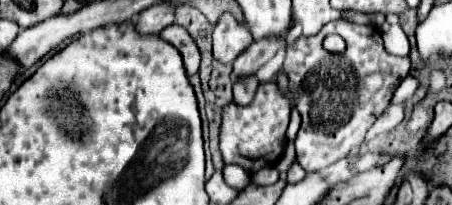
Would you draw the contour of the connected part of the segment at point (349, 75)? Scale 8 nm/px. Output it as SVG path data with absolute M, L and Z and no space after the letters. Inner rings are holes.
M345 20L329 22L315 36L299 36L295 42L289 42L285 50L287 50L287 58L285 58L283 68L285 68L285 74L289 76L289 88L293 88L293 96L295 96L293 104L295 104L295 108L301 114L301 120L303 120L301 128L299 128L299 134L295 138L297 162L307 172L321 170L321 168L345 158L351 150L361 146L367 130L385 112L385 108L391 102L391 96L393 96L395 88L409 74L409 68L411 68L409 56L401 58L401 56L393 56L385 50L379 28L349 24ZM327 32L329 34L339 34L347 42L345 52L331 54L321 46Z

